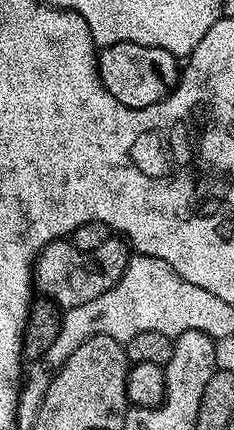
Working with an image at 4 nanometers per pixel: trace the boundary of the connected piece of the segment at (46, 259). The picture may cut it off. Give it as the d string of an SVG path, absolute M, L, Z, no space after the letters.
M108 238L97 250L82 252L71 245L70 239L54 240L45 246L35 262L34 287L40 297L52 300L60 309L85 306L93 298L101 298L123 277L129 259L129 244L123 238Z

